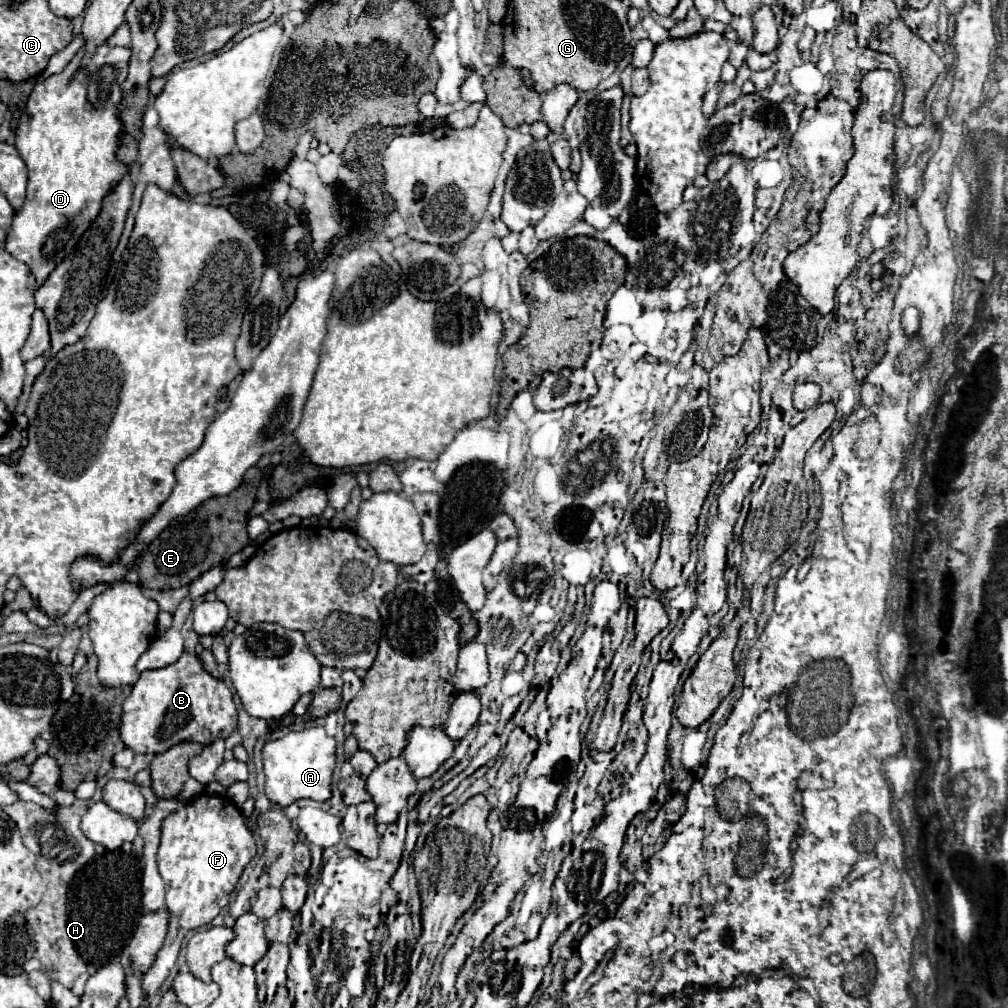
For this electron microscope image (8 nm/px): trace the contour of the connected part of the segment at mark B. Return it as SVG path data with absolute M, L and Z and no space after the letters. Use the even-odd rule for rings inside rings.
M183 652L183 656L171 666L141 672L131 694L123 702L121 740L131 750L143 754L161 754L179 742L197 742L205 746L217 738L225 740L235 728L237 728L237 708L231 690L223 684L223 680L217 680L209 672L205 672L197 654L189 652Z

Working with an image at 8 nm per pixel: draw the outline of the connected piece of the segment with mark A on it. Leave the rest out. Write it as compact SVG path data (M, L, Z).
M313 726L301 732L289 732L279 740L271 740L263 748L265 794L271 802L289 806L299 798L325 802L331 798L331 776L337 762L337 742L323 726Z

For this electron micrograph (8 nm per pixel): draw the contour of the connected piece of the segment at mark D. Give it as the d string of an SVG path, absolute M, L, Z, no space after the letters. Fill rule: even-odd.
M105 42L95 50L91 66L81 66L83 54L85 48L75 54L75 58L67 64L63 72L53 74L47 80L35 84L27 108L21 114L17 126L15 148L19 150L29 168L29 186L23 208L13 216L5 248L13 258L25 262L31 268L37 278L37 284L41 284L55 270L55 266L67 254L71 254L83 232L99 216L103 198L129 174L129 166L117 158L123 132L123 124L117 116L117 106L121 104L123 96L121 82L127 78L131 48L109 46Z

